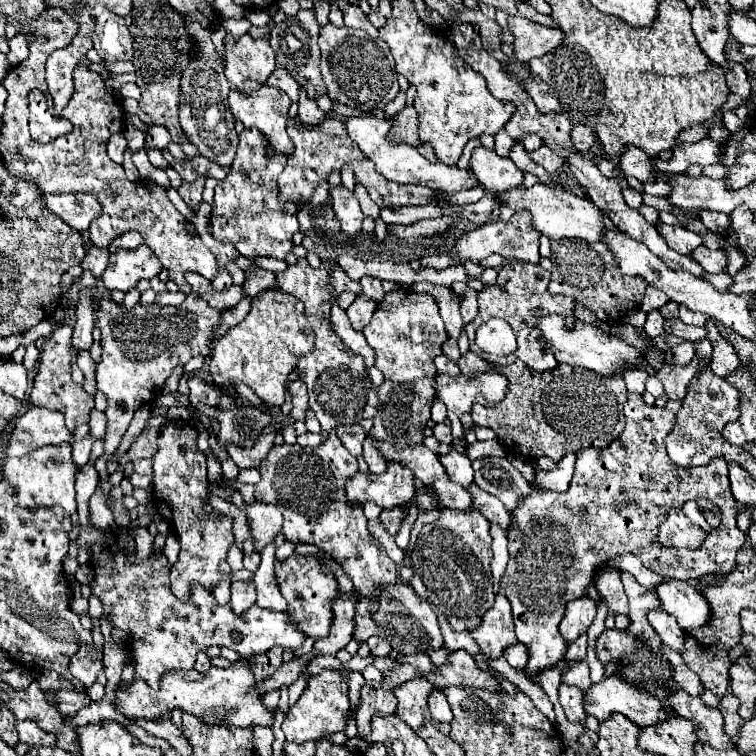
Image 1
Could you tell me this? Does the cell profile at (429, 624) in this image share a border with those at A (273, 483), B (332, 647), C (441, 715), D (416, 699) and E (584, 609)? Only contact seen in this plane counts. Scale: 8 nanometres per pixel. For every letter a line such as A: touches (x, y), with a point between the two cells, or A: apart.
A: touches (377, 586)
B: touches (354, 617)
C: apart
D: apart
E: apart

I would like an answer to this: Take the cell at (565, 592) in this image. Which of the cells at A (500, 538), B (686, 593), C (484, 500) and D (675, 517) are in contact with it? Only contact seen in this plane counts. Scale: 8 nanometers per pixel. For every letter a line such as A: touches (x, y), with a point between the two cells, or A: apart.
A: touches (507, 562)
B: touches (678, 579)
C: touches (511, 521)
D: touches (675, 546)

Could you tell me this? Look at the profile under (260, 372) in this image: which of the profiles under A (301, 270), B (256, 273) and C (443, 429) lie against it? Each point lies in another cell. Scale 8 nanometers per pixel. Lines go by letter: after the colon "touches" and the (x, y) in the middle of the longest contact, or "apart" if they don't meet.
A: touches (305, 319)
B: touches (263, 292)
C: apart

